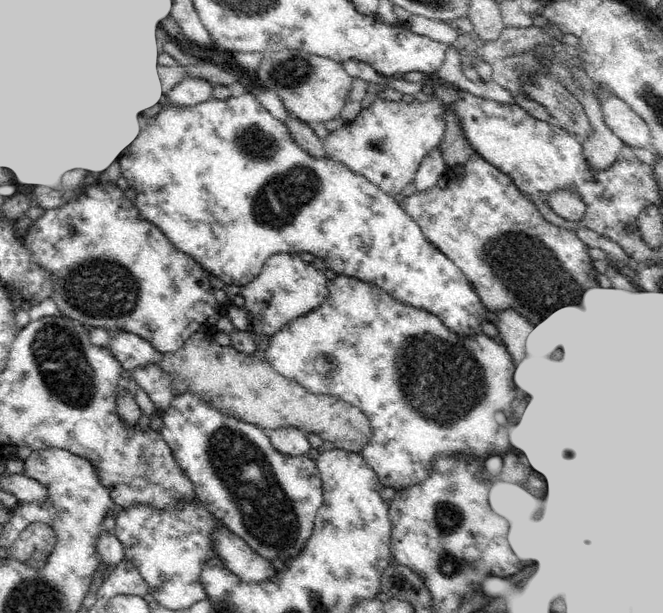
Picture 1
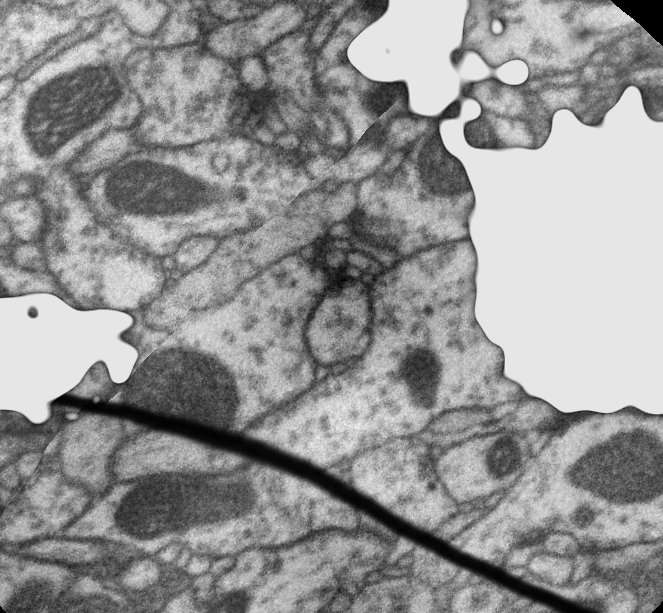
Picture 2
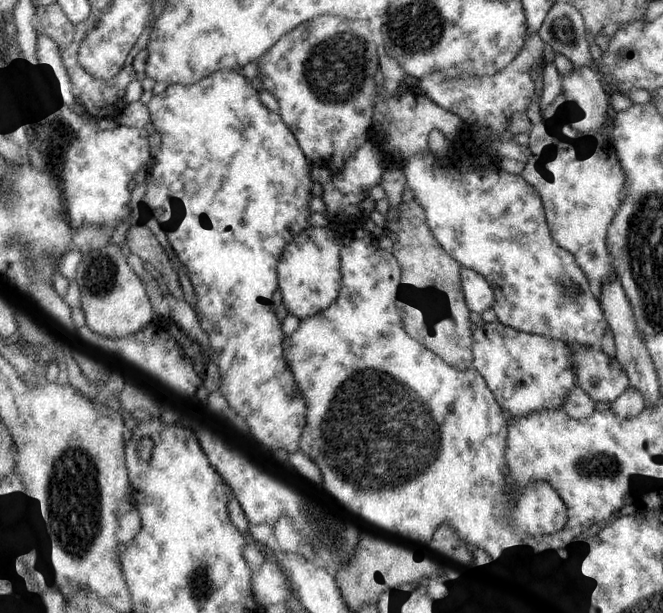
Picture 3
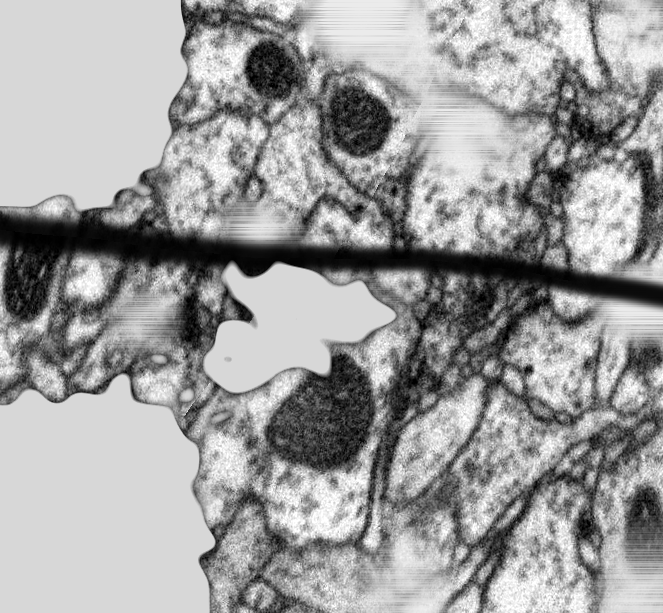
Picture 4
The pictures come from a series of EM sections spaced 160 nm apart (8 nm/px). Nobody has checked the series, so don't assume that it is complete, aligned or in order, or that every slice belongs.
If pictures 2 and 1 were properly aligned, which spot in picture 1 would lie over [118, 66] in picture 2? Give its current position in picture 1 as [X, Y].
[186, 612]

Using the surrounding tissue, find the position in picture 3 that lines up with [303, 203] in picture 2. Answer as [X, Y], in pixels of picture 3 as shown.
[420, 214]

